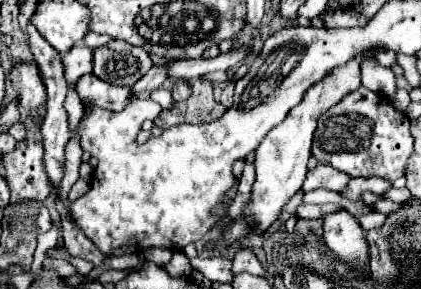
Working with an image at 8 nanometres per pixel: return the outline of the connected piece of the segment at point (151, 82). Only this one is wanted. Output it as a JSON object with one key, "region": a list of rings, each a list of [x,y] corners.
{"region":[[[159,66],[151,68],[135,86],[131,86],[131,96],[133,96],[133,100],[139,98],[139,94],[141,94],[143,90],[155,90],[155,86],[159,88],[165,80],[167,80],[167,74],[165,74],[163,68],[159,68]]]}

